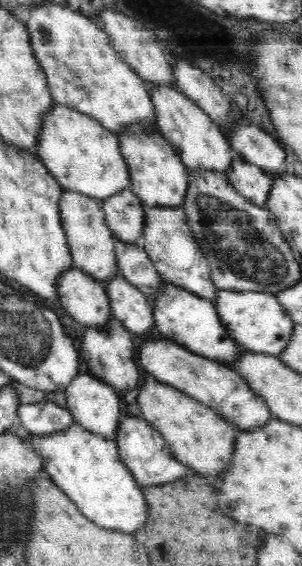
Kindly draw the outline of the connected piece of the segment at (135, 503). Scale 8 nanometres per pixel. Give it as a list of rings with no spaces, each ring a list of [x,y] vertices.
[[[74,422],[74,425],[72,425],[70,429],[60,431],[60,433],[52,433],[52,435],[48,435],[48,437],[41,437],[40,435],[29,434],[27,432],[25,432],[25,434],[28,435],[28,438],[30,438],[29,442],[31,443],[33,449],[35,449],[35,452],[42,458],[44,469],[49,475],[49,479],[51,479],[51,481],[54,482],[68,498],[70,498],[70,500],[88,519],[103,528],[118,530],[132,535],[138,528],[141,528],[142,525],[145,524],[145,521],[147,520],[148,508],[148,506],[146,506],[146,497],[143,496],[141,486],[134,479],[134,476],[130,473],[130,470],[122,463],[122,461],[120,461],[118,444],[114,440],[110,440],[100,435],[95,435],[94,433],[83,429],[77,422]]]

